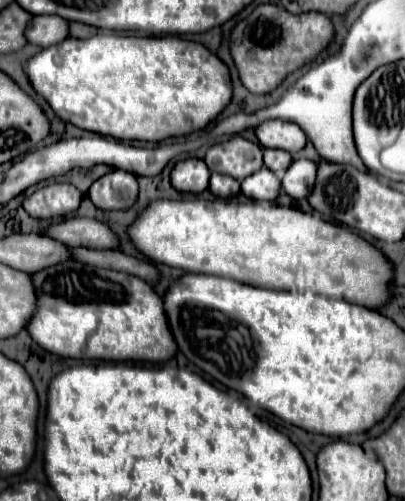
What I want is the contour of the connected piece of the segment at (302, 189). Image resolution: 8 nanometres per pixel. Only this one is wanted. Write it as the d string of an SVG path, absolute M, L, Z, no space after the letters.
M297 160L293 162L283 178L281 178L281 188L291 196L291 198L305 198L305 194L309 194L309 182L313 182L313 170L315 170L315 162L309 160Z

